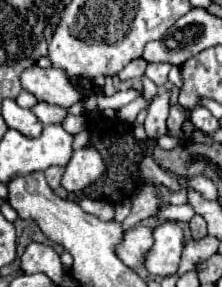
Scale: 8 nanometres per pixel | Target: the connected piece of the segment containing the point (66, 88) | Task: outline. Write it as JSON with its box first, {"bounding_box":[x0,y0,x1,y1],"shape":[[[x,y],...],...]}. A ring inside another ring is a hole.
{"bounding_box":[22,66,82,108],"shape":[[[32,66],[24,70],[22,88],[32,92],[38,100],[68,108],[82,100],[82,90],[62,68],[40,68]]]}

